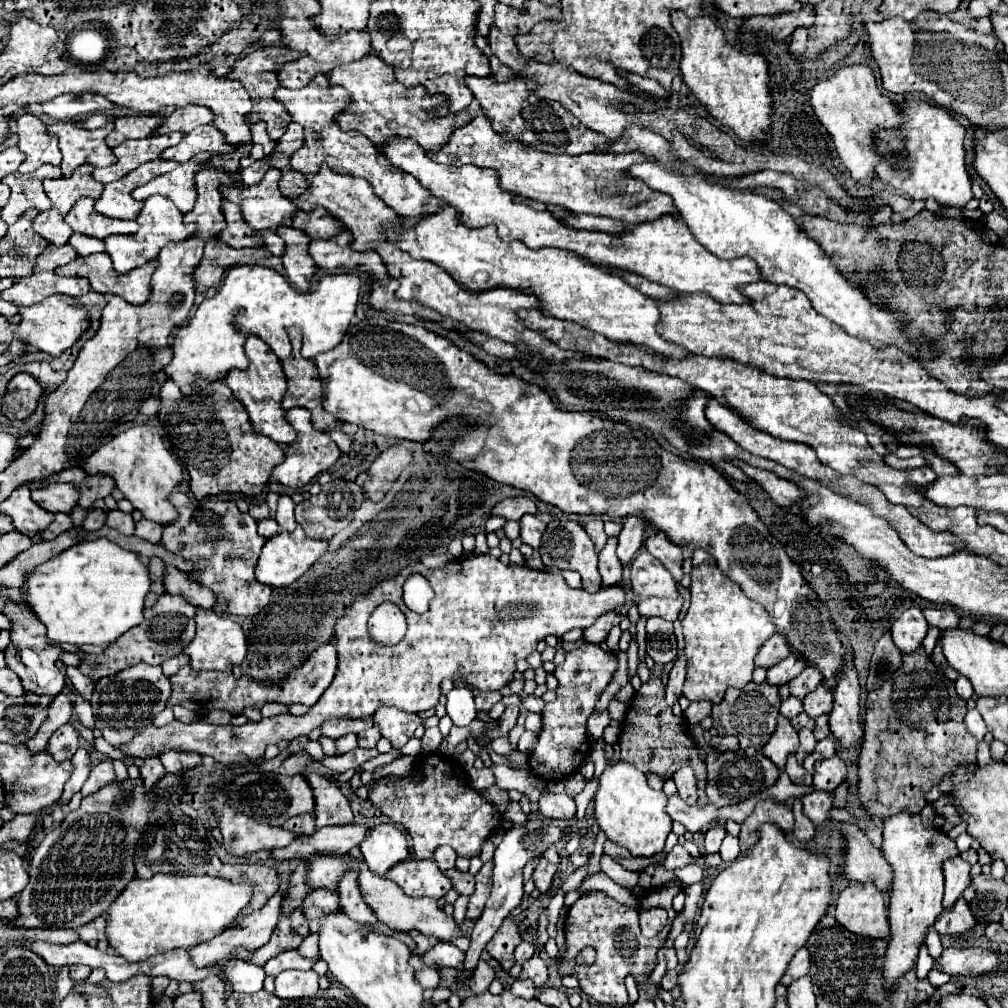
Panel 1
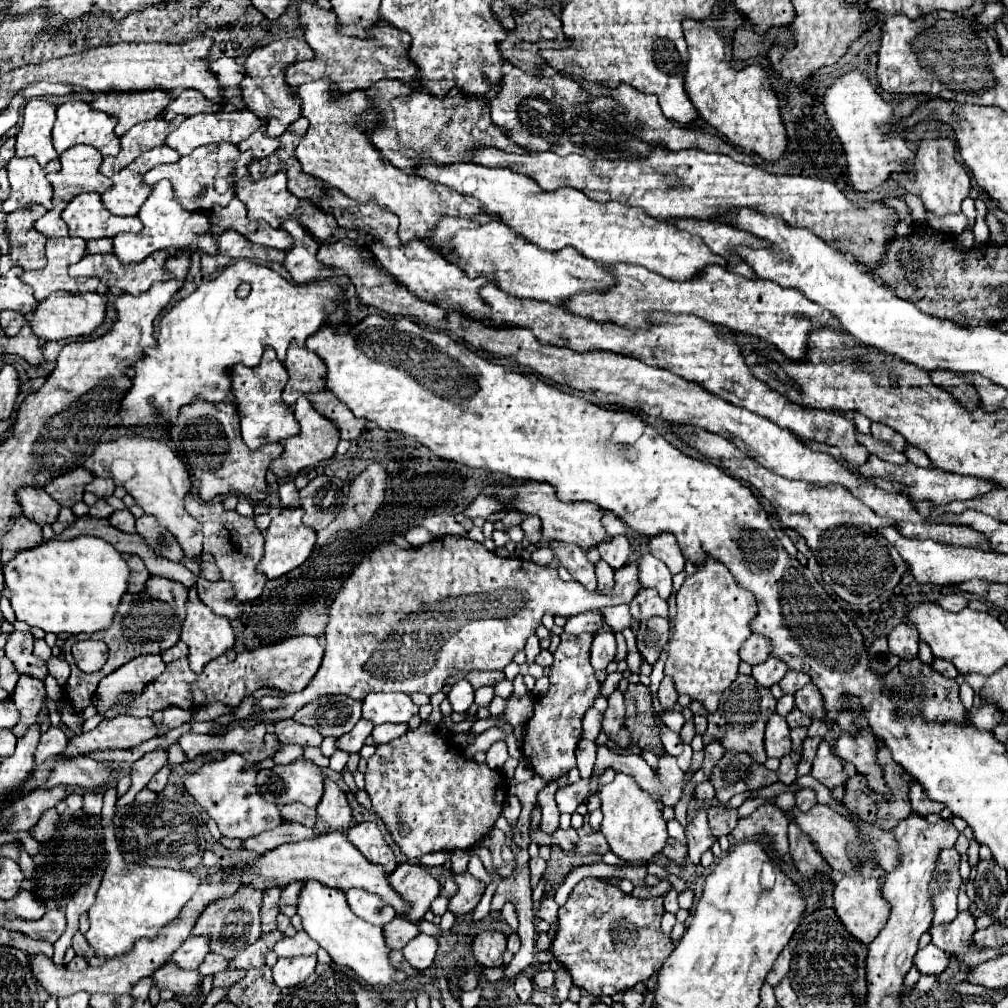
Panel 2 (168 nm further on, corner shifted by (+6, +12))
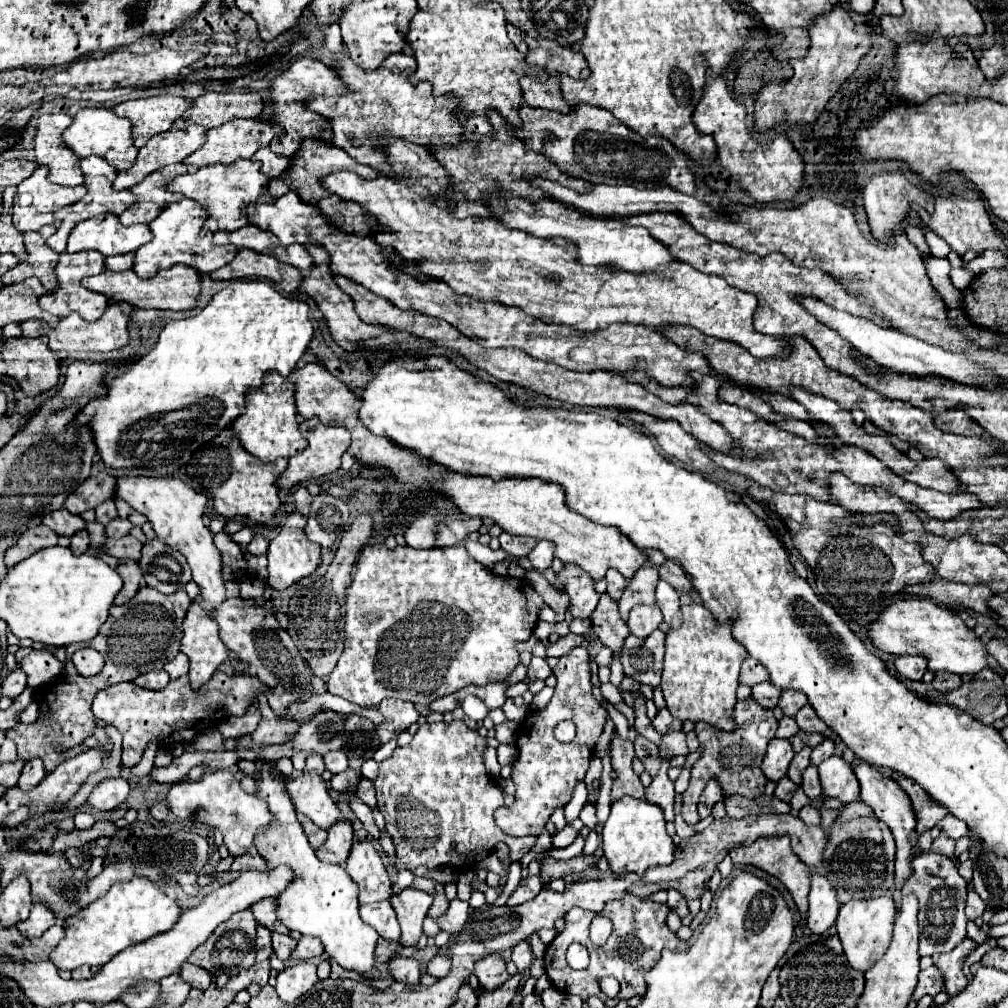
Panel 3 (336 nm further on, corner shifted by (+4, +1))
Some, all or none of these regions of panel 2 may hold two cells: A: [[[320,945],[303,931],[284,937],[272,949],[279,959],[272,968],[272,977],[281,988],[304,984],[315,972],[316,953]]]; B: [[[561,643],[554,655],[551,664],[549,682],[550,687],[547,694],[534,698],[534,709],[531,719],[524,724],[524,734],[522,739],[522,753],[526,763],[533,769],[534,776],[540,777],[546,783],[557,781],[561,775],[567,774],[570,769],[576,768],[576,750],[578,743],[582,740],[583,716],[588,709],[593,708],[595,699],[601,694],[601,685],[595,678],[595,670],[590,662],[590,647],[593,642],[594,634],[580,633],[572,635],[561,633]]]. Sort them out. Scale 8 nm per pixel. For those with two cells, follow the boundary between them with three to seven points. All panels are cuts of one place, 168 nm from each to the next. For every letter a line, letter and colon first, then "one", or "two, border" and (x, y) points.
A: two, border (314, 954), (301, 954), (292, 957), (281, 956), (279, 958)
B: one

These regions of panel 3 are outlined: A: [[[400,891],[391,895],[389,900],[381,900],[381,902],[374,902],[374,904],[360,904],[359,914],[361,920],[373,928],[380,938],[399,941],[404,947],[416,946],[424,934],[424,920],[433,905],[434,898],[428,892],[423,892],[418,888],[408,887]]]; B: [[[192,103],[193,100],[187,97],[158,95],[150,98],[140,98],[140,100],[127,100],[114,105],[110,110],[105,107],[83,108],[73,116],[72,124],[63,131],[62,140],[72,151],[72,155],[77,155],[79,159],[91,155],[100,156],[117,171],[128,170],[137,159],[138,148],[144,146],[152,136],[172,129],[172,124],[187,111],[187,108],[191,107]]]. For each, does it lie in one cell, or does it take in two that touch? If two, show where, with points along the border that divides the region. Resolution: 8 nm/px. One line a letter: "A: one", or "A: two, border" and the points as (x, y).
A: two, border (389, 900), (388, 902), (394, 911), (400, 929), (399, 940)
B: two, border (111, 111), (117, 115), (124, 116), (129, 121), (132, 141), (137, 149)

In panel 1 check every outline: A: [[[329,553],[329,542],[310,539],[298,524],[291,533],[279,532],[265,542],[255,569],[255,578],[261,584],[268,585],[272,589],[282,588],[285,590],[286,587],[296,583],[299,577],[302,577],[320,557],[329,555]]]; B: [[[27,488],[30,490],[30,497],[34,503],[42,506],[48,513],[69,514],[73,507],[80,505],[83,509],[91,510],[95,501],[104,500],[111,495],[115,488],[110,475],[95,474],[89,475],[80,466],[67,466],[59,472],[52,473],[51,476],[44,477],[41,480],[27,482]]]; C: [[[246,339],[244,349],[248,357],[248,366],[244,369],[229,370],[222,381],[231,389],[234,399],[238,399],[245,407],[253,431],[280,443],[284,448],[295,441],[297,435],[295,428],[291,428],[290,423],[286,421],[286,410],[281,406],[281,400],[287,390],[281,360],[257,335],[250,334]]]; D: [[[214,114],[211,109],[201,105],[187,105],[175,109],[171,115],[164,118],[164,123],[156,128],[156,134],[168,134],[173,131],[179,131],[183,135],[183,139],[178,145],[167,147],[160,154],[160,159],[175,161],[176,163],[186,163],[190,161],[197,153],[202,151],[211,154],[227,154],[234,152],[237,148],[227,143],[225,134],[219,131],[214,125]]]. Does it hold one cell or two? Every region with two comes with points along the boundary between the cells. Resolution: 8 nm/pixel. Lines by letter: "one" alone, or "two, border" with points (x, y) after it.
A: one
B: two, border (30, 490), (55, 482), (68, 482), (78, 492), (78, 503)
C: one
D: two, border (212, 123), (199, 124), (184, 134)

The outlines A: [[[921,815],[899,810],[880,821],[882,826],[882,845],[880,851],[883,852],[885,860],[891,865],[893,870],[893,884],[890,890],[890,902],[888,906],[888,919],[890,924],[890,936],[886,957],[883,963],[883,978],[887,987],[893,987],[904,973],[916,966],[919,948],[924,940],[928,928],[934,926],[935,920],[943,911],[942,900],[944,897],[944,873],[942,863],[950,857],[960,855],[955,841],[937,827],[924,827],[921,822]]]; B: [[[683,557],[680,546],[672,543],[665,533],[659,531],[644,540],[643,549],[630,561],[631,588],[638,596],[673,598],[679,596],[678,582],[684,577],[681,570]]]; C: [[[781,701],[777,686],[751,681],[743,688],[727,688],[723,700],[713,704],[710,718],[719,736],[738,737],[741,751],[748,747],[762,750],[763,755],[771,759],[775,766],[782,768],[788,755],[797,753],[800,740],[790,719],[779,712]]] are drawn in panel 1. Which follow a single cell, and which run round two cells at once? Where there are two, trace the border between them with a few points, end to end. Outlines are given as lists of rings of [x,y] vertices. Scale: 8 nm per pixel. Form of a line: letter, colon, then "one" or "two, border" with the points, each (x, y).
A: one
B: two, border (643, 549), (654, 556), (678, 581)
C: two, border (780, 714), (768, 740), (761, 747), (762, 749)

